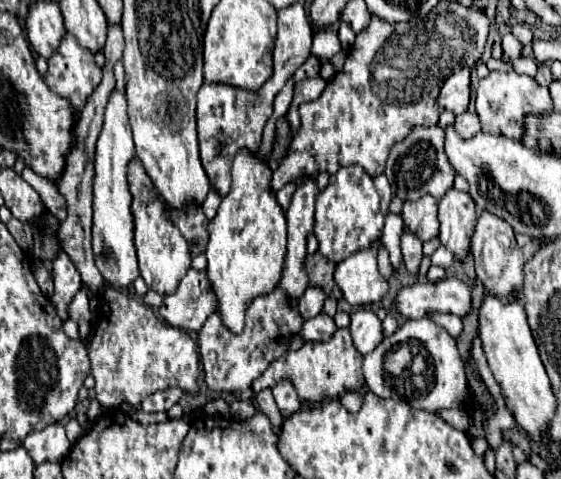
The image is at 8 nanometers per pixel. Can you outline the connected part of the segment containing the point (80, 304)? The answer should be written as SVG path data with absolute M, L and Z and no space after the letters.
M84 288L70 300L68 314L70 314L70 318L80 326L82 340L88 342L90 332L92 332L92 326L90 326L90 322L92 322L92 314L90 314L90 308L88 308L88 294L86 294Z

